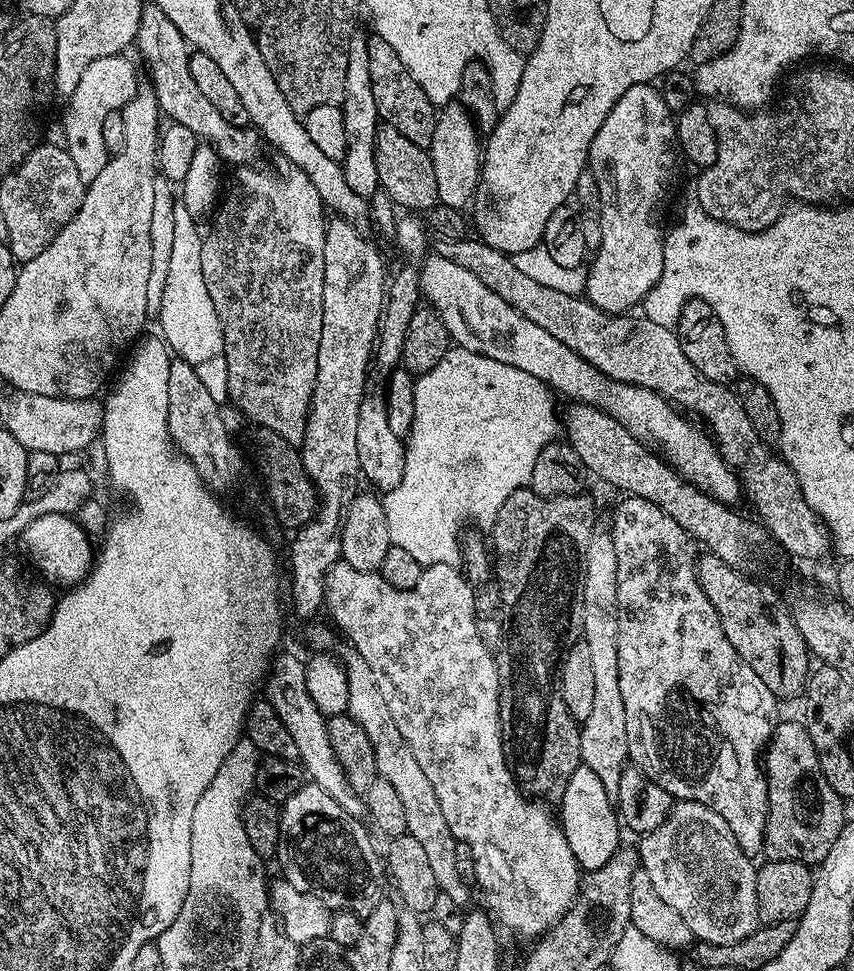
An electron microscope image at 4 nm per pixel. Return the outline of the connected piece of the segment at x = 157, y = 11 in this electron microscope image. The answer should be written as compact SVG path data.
M148 2L144 5L142 18L138 22L138 32L134 48L135 51L140 51L140 56L144 59L145 66L148 67L148 76L152 79L149 80L150 87L152 87L156 94L156 101L160 104L160 111L171 123L181 124L186 126L187 129L192 130L203 143L209 144L220 155L220 159L225 165L248 166L255 161L252 159L259 154L260 144L262 145L260 133L251 126L239 128L230 122L226 122L226 118L222 118L222 114L218 114L218 110L214 110L213 104L200 93L198 86L194 83L194 78L190 78L190 68L188 66L190 45L178 30L178 26L174 26L174 22L170 22L170 18L166 18L166 14L162 14L162 10L155 2Z

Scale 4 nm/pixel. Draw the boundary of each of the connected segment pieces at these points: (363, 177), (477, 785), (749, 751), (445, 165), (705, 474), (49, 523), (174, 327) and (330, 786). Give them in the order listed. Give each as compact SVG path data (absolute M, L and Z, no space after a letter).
M357 30L350 40L348 68L345 78L345 96L341 103L347 134L347 154L342 161L347 184L362 197L370 198L379 187L377 178L376 136L380 125L369 80L368 36Z
M341 562L334 565L330 570L326 589L326 612L332 615L333 621L331 620L331 623L339 629L342 636L342 631L344 631L344 636L348 639L345 641L351 647L356 648L358 654L362 654L362 658L366 658L371 672L374 673L374 679L378 682L378 687L382 690L383 696L386 697L386 707L390 709L390 715L394 717L398 731L402 734L402 738L406 738L414 758L418 758L418 766L422 766L422 771L425 772L426 779L430 781L430 786L434 786L434 794L438 794L438 802L442 805L442 815L445 816L447 824L450 825L450 830L456 835L457 841L466 844L472 852L472 857L476 863L476 884L488 895L488 904L492 907L493 912L491 915L501 925L504 923L510 931L517 932L520 936L540 938L568 913L570 906L575 902L576 895L580 893L582 869L579 862L575 860L573 851L570 850L570 843L566 840L566 834L561 828L561 821L553 813L552 817L544 809L547 807L539 799L529 798L525 795L508 766L508 757L504 754L504 735L500 729L500 683L498 682L496 658L484 645L478 634L476 615L474 614L475 601L476 592L473 585L468 583L467 576L462 574L459 567L451 564L427 565L418 586L398 590L394 586L390 586L390 582L386 582L386 578L380 575L379 571L359 572L354 570L354 566Z
M625 495L624 501L616 508L612 516L610 531L614 538L614 554L618 554L618 606L620 607L620 625L618 626L618 687L622 689L622 706L626 706L626 734L628 735L628 755L631 763L646 773L662 790L666 790L677 801L693 800L710 806L734 830L738 838L738 846L747 856L756 858L763 853L764 838L768 831L768 777L762 767L762 750L769 747L770 741L776 735L776 726L781 719L778 698L742 662L738 650L730 646L730 638L726 638L726 630L722 628L722 622L718 616L718 610L710 602L700 585L700 579L696 573L698 548L691 536L666 510L662 510L654 502L646 502L646 498Z
M459 101L443 105L434 128L429 156L434 162L434 176L437 179L439 203L463 209L473 201L479 184L480 165L482 163L482 142L475 120L471 113Z
M438 252L427 255L421 263L420 289L425 301L443 320L453 343L496 364L525 370L548 385L553 393L569 396L569 401L601 408L610 418L618 418L630 434L651 441L665 460L688 481L723 504L735 505L742 496L740 477L724 461L716 441L695 419L689 418L665 396L637 384L612 380L574 354L566 342L558 342L542 326L535 325L520 311L514 310L494 290L483 285L470 270Z
M47 514L37 518L26 527L24 533L18 537L18 544L24 547L28 560L37 568L39 575L49 585L61 584L61 589L68 590L79 586L92 571L94 563L94 544L79 519L71 515Z
M176 202L174 210L174 242L171 246L170 268L166 286L163 287L161 312L158 317L159 335L165 341L184 340L182 358L197 366L219 361L224 355L224 331L218 310L206 290L206 278L202 275L202 246L204 236L199 232L198 221L186 210L183 202Z
M283 652L273 659L268 669L267 677L262 684L263 699L267 700L270 706L274 706L274 714L282 718L287 732L292 735L300 755L299 767L306 773L307 779L322 786L322 790L326 790L326 794L330 794L330 798L334 798L334 802L338 802L338 806L342 806L346 814L363 817L366 812L364 797L352 789L338 758L334 756L334 749L330 746L328 721L322 710L314 706L306 688L305 661L299 660L292 652Z

